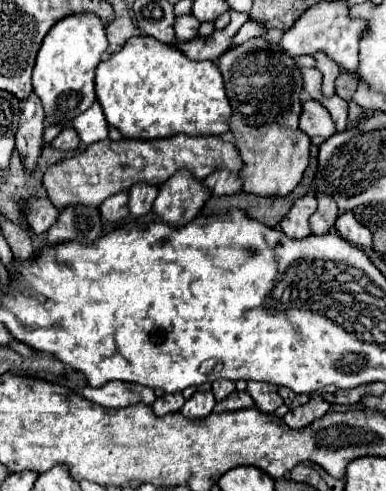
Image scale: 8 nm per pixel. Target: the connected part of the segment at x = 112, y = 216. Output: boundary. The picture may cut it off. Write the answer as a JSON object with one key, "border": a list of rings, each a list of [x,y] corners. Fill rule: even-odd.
{"border":[[[118,192],[100,204],[100,214],[106,222],[122,222],[128,216],[128,192]]]}

